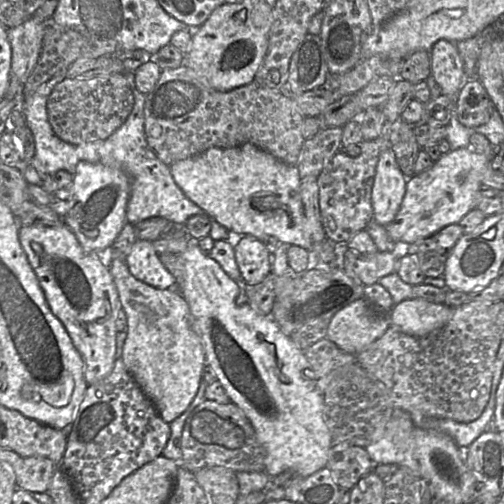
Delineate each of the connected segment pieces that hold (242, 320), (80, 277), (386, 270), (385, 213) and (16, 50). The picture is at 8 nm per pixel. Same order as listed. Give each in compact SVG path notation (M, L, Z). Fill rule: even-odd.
M190 239L189 244L185 251L181 254L181 258L185 266L185 279L181 288L181 295L188 304L189 311L192 317L192 329L200 337L203 351L205 354L205 361L213 369L217 381L219 381L230 402L238 406L249 419L252 424L257 438L266 451L265 458L265 472L270 476L277 476L284 471L294 471L300 477L308 477L315 472L327 466L329 459L329 451L333 445L329 429L324 419L324 397L315 384L314 380L308 379L304 376L304 371L308 369L308 361L295 343L283 332L279 325L271 318L271 316L261 316L255 312L249 303L243 286L240 282L234 281L230 278L221 266L212 259L209 255L205 254L198 246L198 240Z
M64 223L60 226L21 226L20 244L34 270L52 313L62 322L73 345L85 363L85 381L94 385L107 377L116 361L116 318L121 302L110 269L105 267L97 252L86 252L72 230Z
M347 248L344 252L344 270L365 286L396 273L398 261L393 252L377 251L364 254L351 248Z
M392 148L381 152L372 187L373 219L386 227L396 217L406 193L404 177Z
M32 16L24 23L7 30L12 49L11 75L24 84L39 59L45 22Z

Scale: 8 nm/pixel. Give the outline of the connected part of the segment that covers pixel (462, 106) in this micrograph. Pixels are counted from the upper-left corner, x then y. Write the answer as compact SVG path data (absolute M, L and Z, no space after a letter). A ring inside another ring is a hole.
M477 78L467 79L456 96L455 116L469 128L487 123L494 108L487 91Z

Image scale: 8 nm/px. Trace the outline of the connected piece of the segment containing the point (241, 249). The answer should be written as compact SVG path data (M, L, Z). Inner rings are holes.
M243 236L234 246L235 259L244 284L262 282L272 270L272 254L253 236Z

